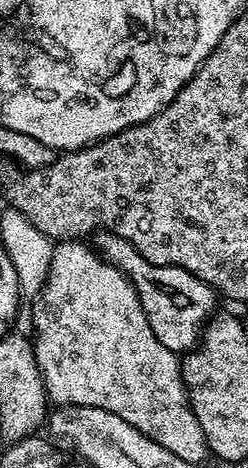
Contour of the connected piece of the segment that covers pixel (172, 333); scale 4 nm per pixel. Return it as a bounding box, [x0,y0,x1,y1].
[94,230,217,353]

